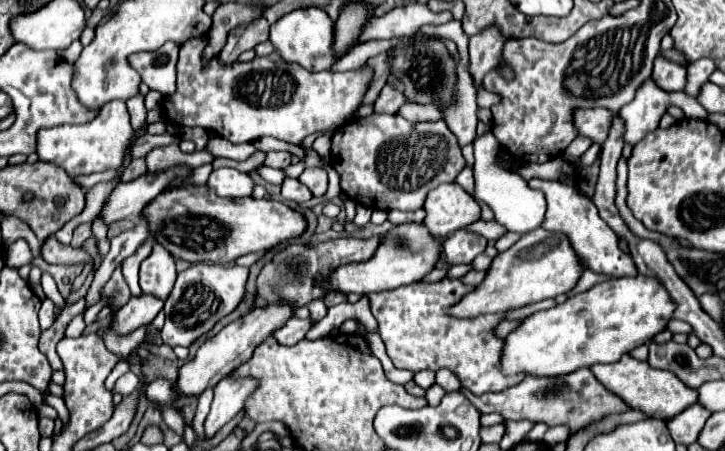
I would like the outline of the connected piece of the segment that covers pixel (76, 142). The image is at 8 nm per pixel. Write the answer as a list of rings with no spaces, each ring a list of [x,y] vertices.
[[[109,101],[103,105],[101,115],[85,125],[59,125],[51,129],[43,129],[37,135],[37,155],[41,161],[55,163],[63,167],[71,177],[75,175],[89,175],[105,169],[119,169],[123,163],[123,155],[127,143],[133,135],[129,113],[125,101]]]

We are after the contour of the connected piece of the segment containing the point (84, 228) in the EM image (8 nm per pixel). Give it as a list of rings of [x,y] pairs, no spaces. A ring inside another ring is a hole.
[[[81,223],[81,225],[75,227],[71,245],[73,245],[73,247],[81,247],[81,243],[85,243],[91,235],[93,235],[93,233],[91,233],[91,223]]]

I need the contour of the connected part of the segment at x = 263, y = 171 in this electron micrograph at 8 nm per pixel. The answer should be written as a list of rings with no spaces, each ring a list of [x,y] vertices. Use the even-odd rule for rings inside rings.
[[[265,165],[259,167],[258,174],[265,181],[272,183],[273,185],[281,185],[285,179],[285,174],[282,169],[274,169]]]

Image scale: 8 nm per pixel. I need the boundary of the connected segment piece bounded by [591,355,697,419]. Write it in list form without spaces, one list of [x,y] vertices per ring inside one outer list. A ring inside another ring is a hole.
[[[623,355],[617,363],[593,365],[591,371],[609,391],[615,391],[615,395],[619,395],[625,403],[631,403],[631,409],[643,411],[651,417],[665,419],[665,415],[677,415],[697,403],[697,391],[691,391],[691,387],[671,375],[671,371],[653,369],[647,361],[637,361],[631,355]]]

